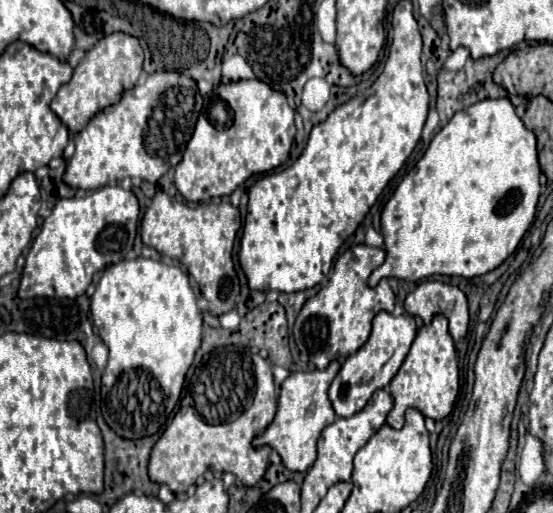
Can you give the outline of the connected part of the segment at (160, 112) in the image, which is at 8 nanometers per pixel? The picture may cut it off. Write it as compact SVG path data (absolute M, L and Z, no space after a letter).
M156 71L146 77L142 85L134 85L124 91L120 101L98 111L88 125L74 135L74 155L66 163L64 183L72 189L100 189L104 185L116 185L124 177L140 177L144 181L156 183L170 167L176 167L182 159L182 153L194 133L196 119L202 111L202 97L198 93L196 81L176 73L176 71Z

